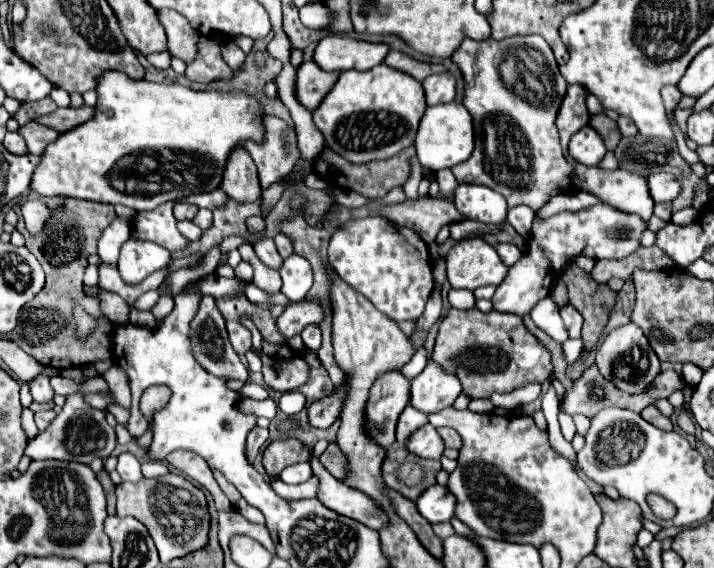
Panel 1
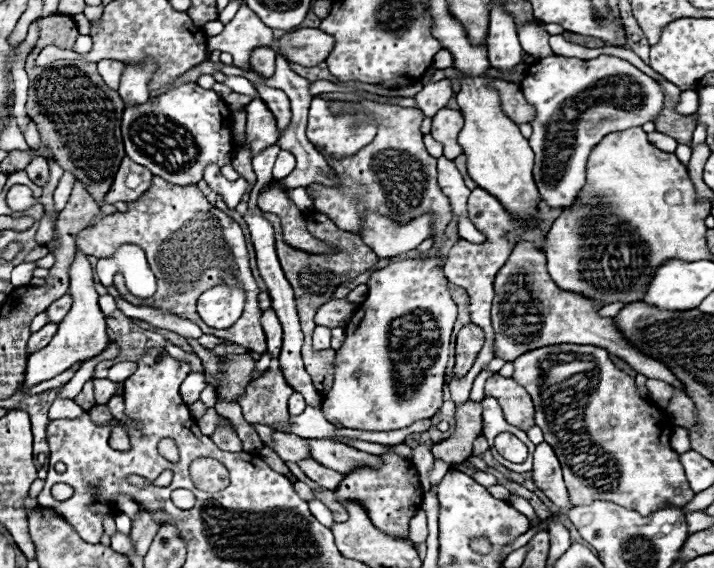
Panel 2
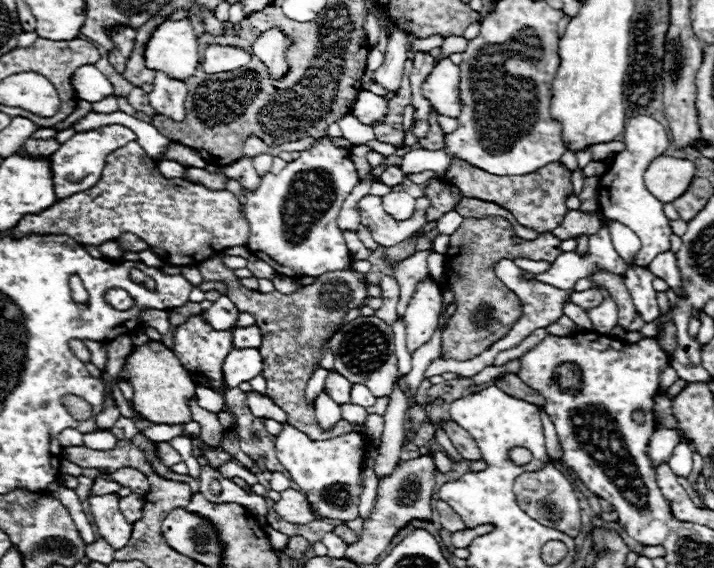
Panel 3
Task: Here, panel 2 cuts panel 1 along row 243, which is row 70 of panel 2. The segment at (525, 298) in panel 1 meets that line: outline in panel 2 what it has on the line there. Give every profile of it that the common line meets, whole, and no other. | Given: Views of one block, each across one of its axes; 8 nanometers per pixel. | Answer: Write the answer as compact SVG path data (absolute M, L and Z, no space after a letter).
M558 54L540 58L538 64L528 68L526 78L520 82L520 90L524 98L528 100L528 104L536 110L536 116L530 122L534 130L530 136L530 146L536 154L534 180L536 180L540 198L548 206L554 206L554 208L566 208L576 200L576 194L578 190L582 190L584 178L586 178L584 174L586 158L592 146L596 146L596 142L600 142L604 134L626 130L628 126L642 126L654 120L664 108L664 90L660 88L656 80L640 72L630 62L616 56L608 56L608 54L602 54L592 60L566 58Z

